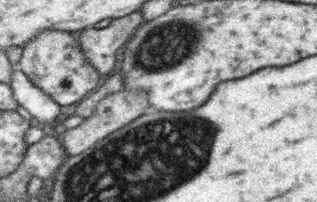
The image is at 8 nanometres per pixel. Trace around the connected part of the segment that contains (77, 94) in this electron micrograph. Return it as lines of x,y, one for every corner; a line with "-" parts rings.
48,29
22,47
20,69
33,86
46,92
60,106
68,106
82,100
98,84
98,78
102,78
98,76
96,68
84,58
80,42
72,38
71,32

